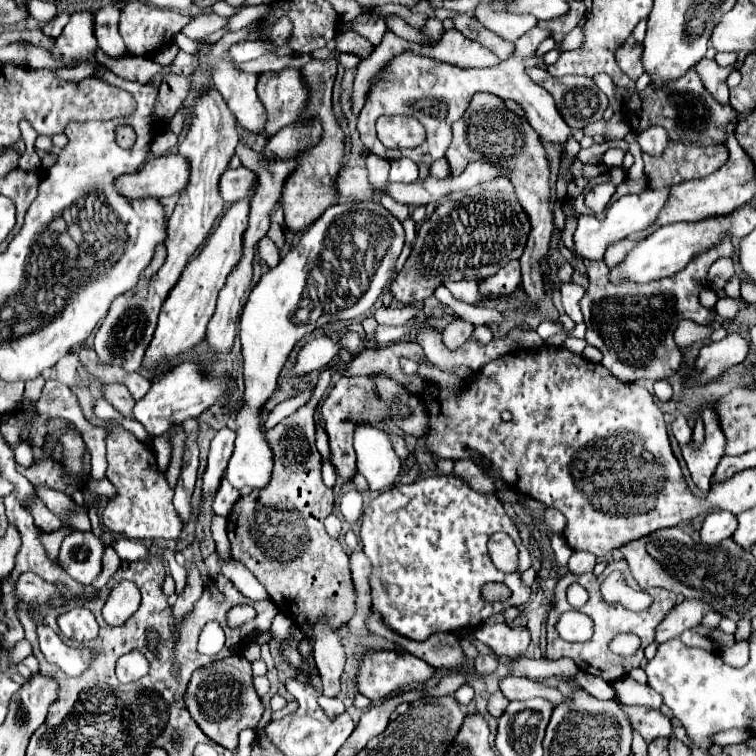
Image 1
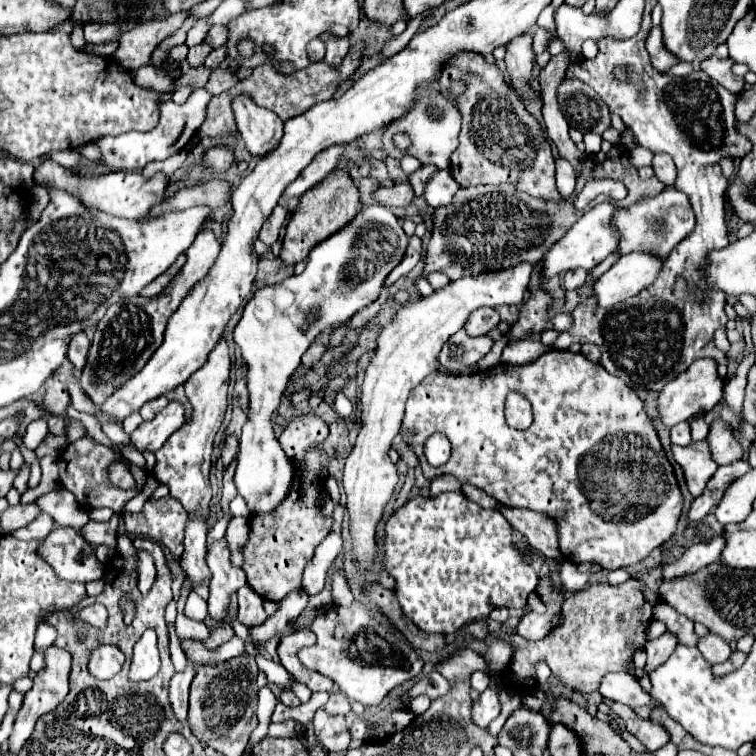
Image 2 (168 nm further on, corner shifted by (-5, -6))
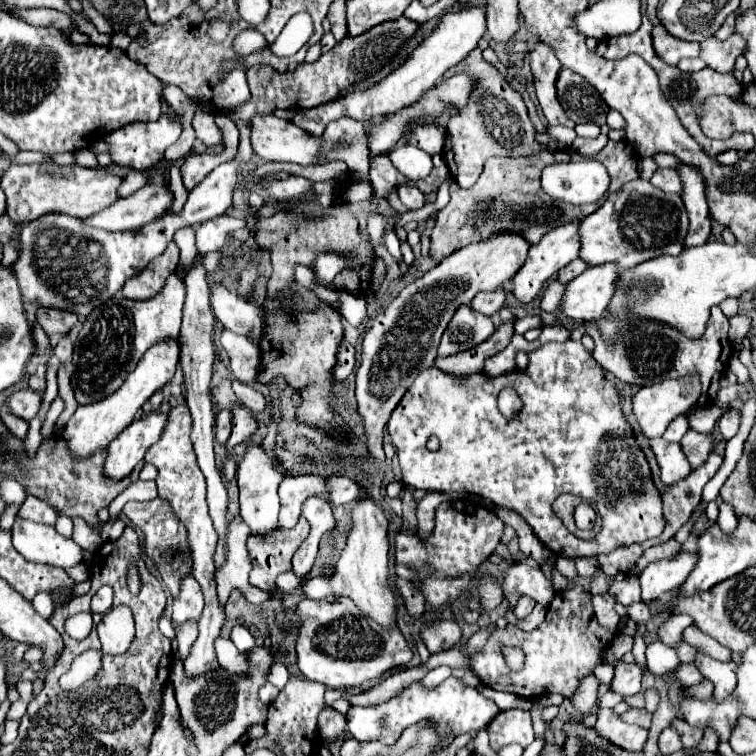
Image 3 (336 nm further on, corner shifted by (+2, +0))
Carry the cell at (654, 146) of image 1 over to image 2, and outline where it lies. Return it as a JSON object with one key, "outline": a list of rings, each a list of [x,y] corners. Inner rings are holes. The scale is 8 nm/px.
{"outline":[[[654,155],[654,163],[652,163],[656,177],[666,185],[666,187],[674,187],[676,183],[676,167],[670,159],[670,155]]]}

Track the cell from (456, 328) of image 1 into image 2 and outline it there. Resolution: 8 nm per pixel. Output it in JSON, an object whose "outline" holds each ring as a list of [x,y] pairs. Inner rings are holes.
{"outline":[[[480,307],[480,309],[476,309],[470,315],[470,319],[466,321],[464,327],[466,327],[466,331],[470,335],[478,337],[478,335],[490,333],[490,329],[494,329],[498,323],[500,323],[500,315],[498,315],[496,309],[492,309],[492,307]]]}

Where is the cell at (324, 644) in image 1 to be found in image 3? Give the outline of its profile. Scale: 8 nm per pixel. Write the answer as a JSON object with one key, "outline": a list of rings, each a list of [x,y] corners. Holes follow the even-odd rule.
{"outline":[[[327,705],[319,713],[319,735],[323,737],[325,745],[335,741],[343,731],[345,731],[345,715]]]}

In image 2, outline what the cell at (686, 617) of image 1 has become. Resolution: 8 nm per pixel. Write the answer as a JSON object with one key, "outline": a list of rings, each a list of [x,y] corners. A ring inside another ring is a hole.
{"outline":[[[664,633],[660,639],[654,639],[650,643],[646,643],[646,653],[648,653],[648,661],[644,665],[644,671],[650,673],[656,667],[660,667],[662,663],[668,661],[668,657],[674,653],[674,647],[678,645],[678,639],[672,633]]]}

